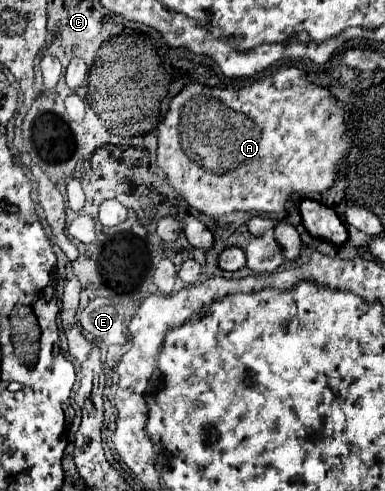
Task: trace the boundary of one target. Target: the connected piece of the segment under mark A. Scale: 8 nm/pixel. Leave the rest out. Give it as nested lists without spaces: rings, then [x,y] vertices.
[[[284,68],[277,70],[274,74],[256,80],[250,86],[238,88],[238,90],[218,90],[218,88],[208,88],[198,82],[192,82],[182,88],[182,92],[170,102],[170,110],[162,124],[158,126],[158,166],[166,172],[168,182],[176,192],[180,192],[186,202],[196,208],[198,212],[204,212],[208,216],[220,218],[224,214],[230,214],[234,210],[256,210],[256,212],[282,212],[284,202],[290,198],[290,194],[302,194],[302,192],[322,192],[332,186],[336,180],[336,170],[340,164],[340,158],[344,150],[348,148],[348,142],[344,138],[346,126],[344,126],[344,114],[342,114],[342,104],[338,104],[326,88],[318,88],[314,84],[308,84],[304,74],[298,68]]]

